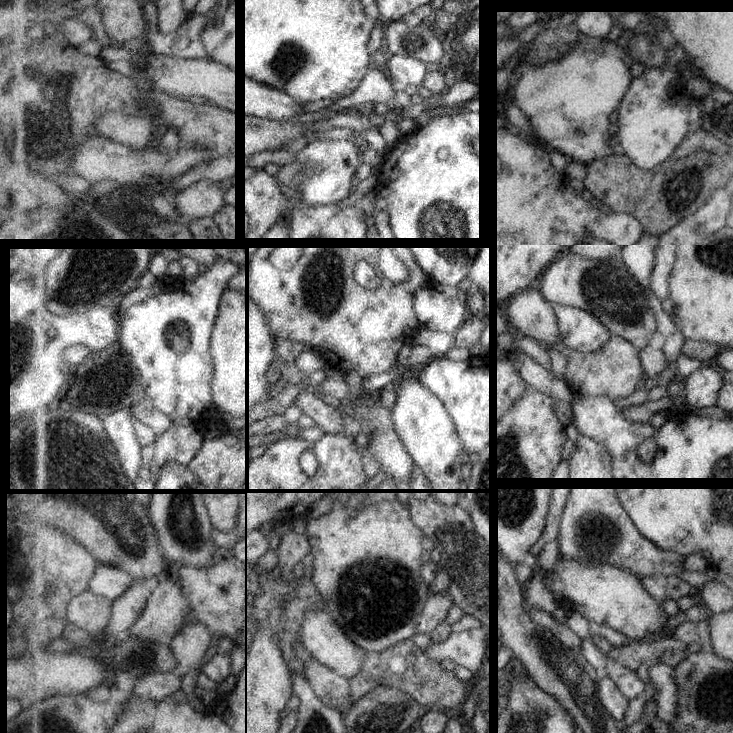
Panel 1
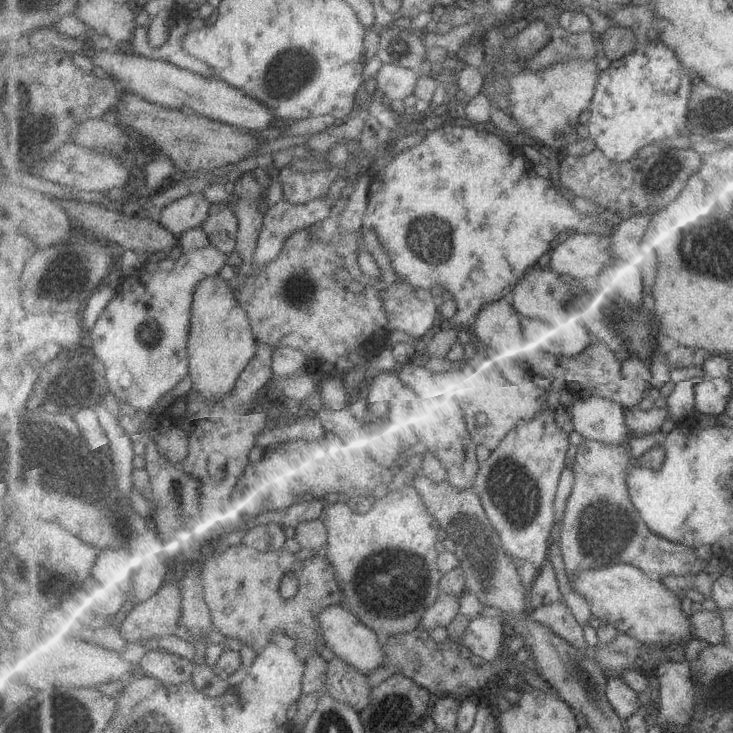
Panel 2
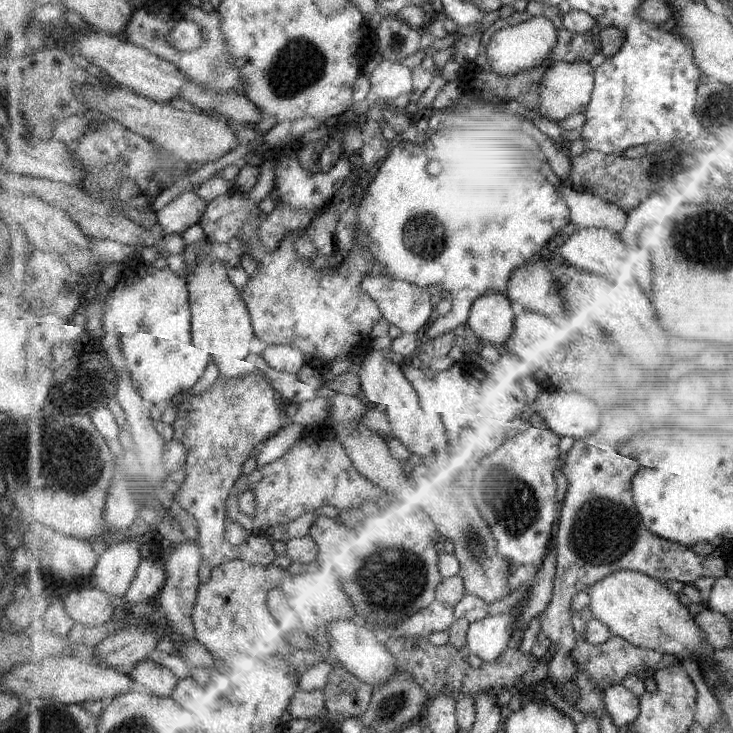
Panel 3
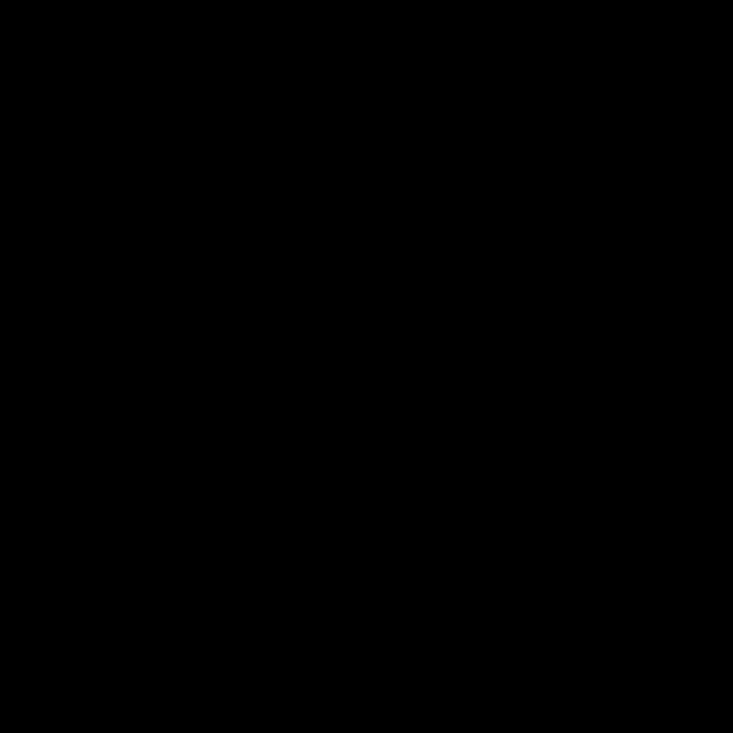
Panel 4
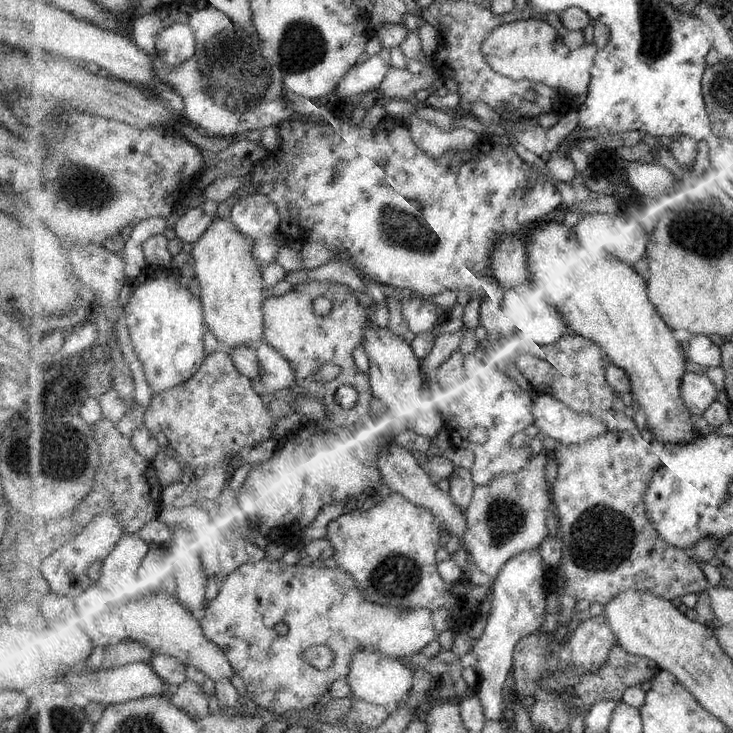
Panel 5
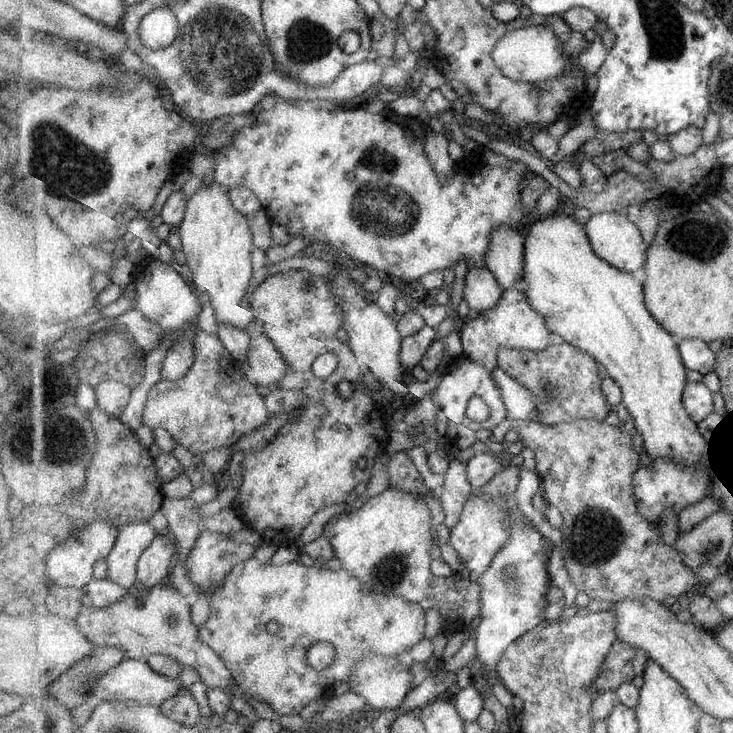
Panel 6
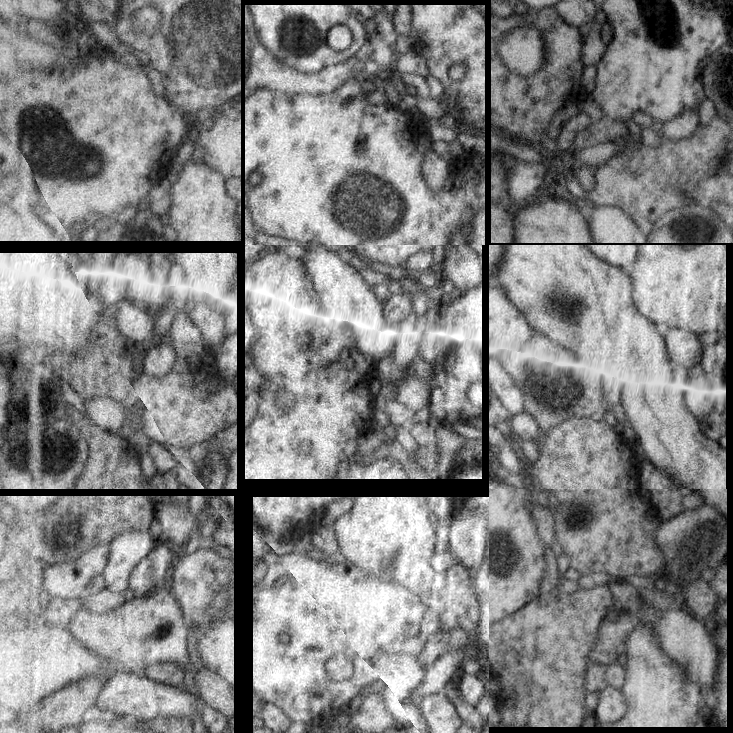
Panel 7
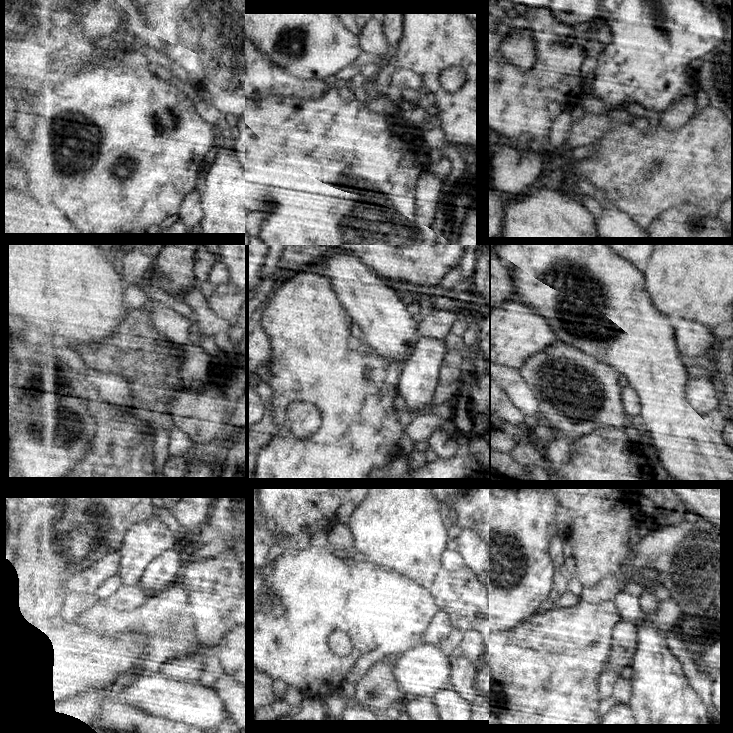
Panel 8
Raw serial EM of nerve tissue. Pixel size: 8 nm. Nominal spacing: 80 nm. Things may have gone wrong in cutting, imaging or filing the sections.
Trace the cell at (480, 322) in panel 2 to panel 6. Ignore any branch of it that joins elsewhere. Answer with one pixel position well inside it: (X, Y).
(483, 292)

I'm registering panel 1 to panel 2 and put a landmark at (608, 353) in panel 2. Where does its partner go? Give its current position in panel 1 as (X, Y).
(620, 345)

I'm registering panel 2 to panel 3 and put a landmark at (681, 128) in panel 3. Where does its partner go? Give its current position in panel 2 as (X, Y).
(679, 130)

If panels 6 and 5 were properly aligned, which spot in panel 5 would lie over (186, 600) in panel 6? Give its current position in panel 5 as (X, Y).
(192, 601)

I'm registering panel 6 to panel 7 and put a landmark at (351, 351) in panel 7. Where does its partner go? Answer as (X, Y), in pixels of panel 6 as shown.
(367, 375)

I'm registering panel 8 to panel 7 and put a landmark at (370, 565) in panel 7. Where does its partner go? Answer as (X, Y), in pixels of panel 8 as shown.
(383, 561)

